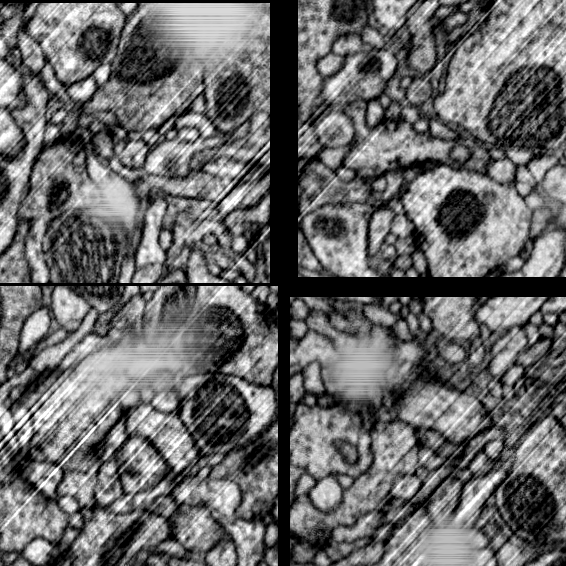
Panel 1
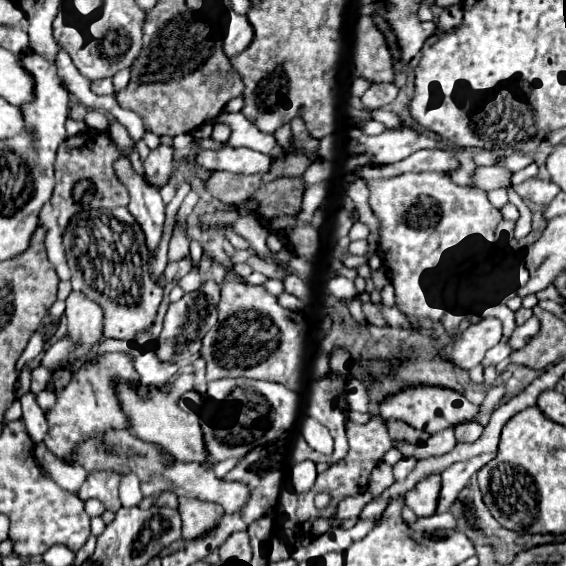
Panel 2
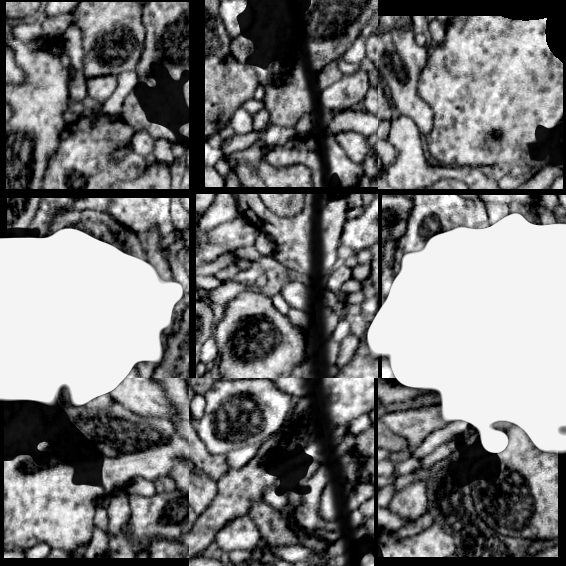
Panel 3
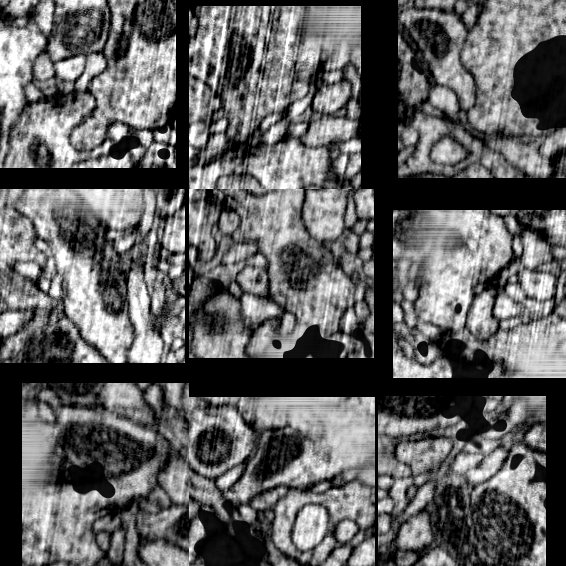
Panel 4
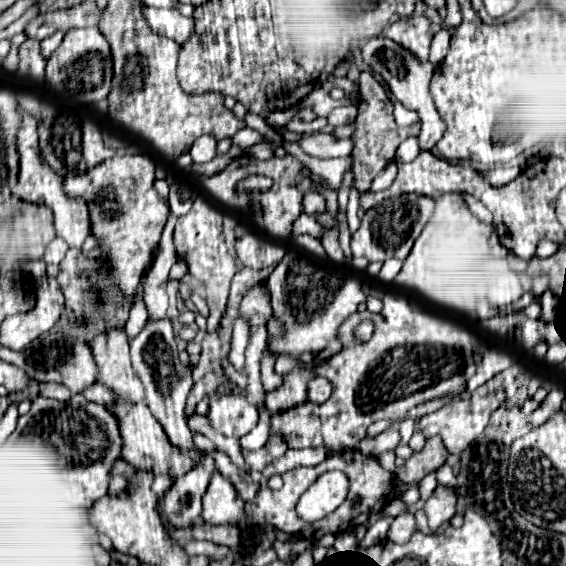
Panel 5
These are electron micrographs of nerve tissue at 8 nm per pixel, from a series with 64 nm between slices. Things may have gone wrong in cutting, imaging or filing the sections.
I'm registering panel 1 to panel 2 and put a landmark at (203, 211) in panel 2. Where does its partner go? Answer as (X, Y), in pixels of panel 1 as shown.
(173, 211)

